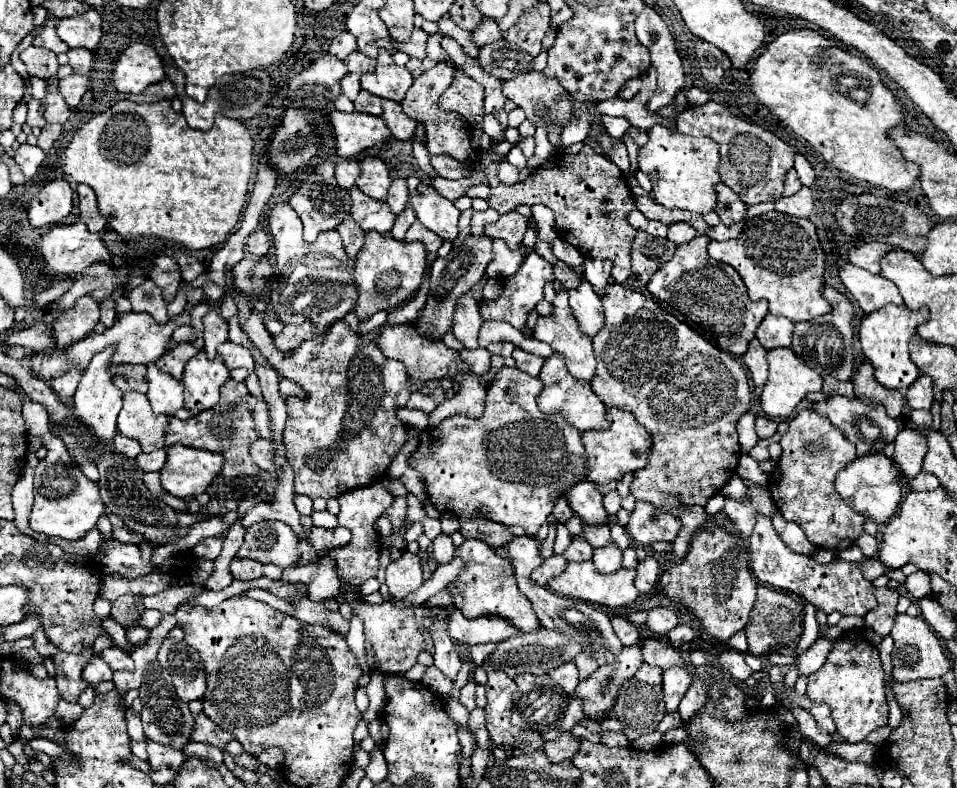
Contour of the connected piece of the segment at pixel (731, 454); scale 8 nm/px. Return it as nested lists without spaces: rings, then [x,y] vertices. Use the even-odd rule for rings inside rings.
[[[587,258],[583,276],[595,292],[599,292],[605,308],[605,326],[593,338],[597,372],[591,380],[591,388],[607,408],[617,406],[631,412],[653,440],[647,466],[633,474],[631,494],[635,500],[651,502],[663,512],[679,504],[703,506],[711,496],[719,494],[719,488],[727,484],[739,464],[741,448],[735,426],[749,410],[751,402],[751,388],[745,368],[727,352],[699,336],[693,328],[659,308],[651,298],[645,298],[645,294],[629,290],[621,284],[609,284],[607,260]]]

